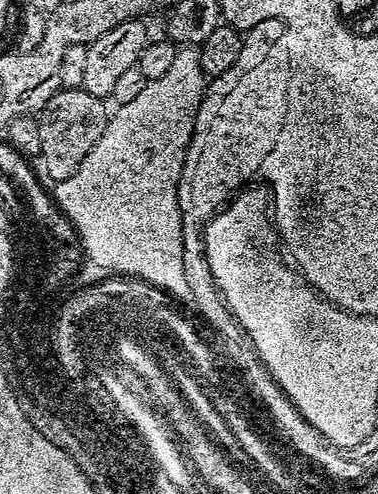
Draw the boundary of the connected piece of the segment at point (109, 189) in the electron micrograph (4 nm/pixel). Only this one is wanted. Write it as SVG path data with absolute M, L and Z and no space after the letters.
M194 45L179 46L176 61L172 61L172 69L168 69L168 73L162 74L161 77L148 79L144 89L140 89L140 94L136 98L121 104L117 108L118 112L115 115L113 112L107 118L106 128L100 137L100 141L92 149L92 153L88 153L88 157L84 157L84 161L80 161L80 169L76 169L76 173L72 173L72 177L54 183L52 187L54 202L74 224L75 230L85 236L86 245L90 255L93 255L93 259L97 260L98 263L106 263L106 267L122 267L122 271L138 271L138 275L142 275L145 279L154 279L154 283L160 285L160 292L168 293L172 298L183 299L184 301L190 299L190 294L188 293L188 281L184 278L184 241L182 240L182 207L179 203L179 186L182 181L186 151L190 149L191 139L195 134L194 122L197 111L200 109L202 92L205 91L207 82L208 76L202 72L199 48Z

